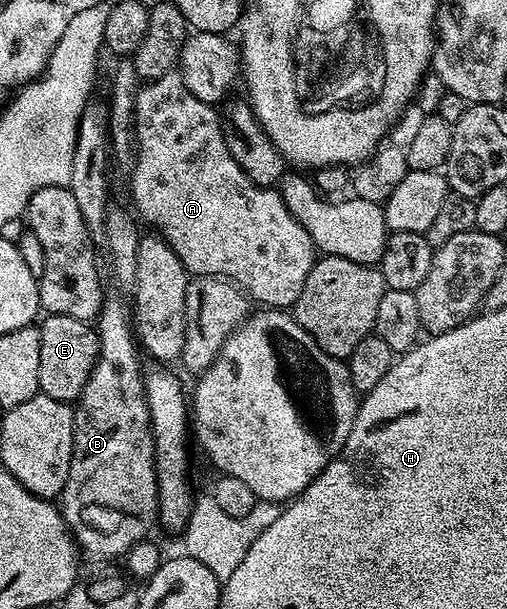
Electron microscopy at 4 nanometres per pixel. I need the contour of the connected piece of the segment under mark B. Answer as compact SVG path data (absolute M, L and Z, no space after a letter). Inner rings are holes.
M112 296L105 300L100 308L100 316L94 322L97 339L100 341L100 353L72 414L74 447L70 473L60 496L60 510L77 548L85 558L123 558L135 545L139 545L149 536L152 525L154 529L158 521L154 439L133 321L129 302L127 305L122 298Z

